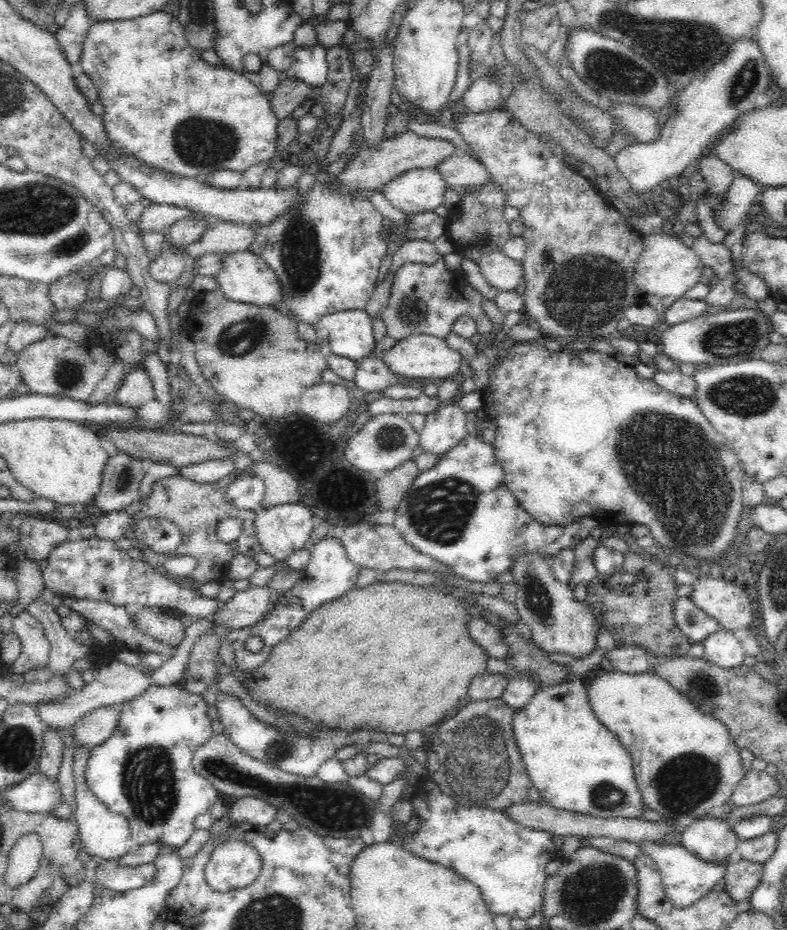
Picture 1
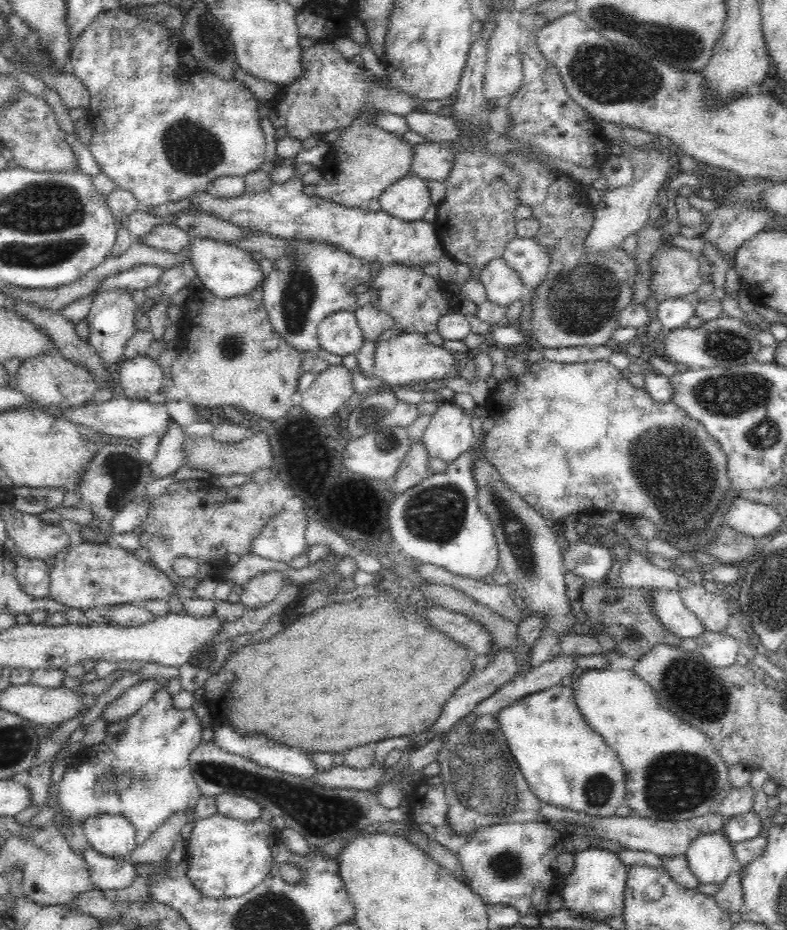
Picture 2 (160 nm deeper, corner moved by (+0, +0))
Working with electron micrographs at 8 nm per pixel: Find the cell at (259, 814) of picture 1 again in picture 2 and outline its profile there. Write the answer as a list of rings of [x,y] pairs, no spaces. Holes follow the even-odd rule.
[[[220,793],[215,799],[216,812],[238,820],[256,820],[262,812],[262,805],[247,796],[238,793]]]

